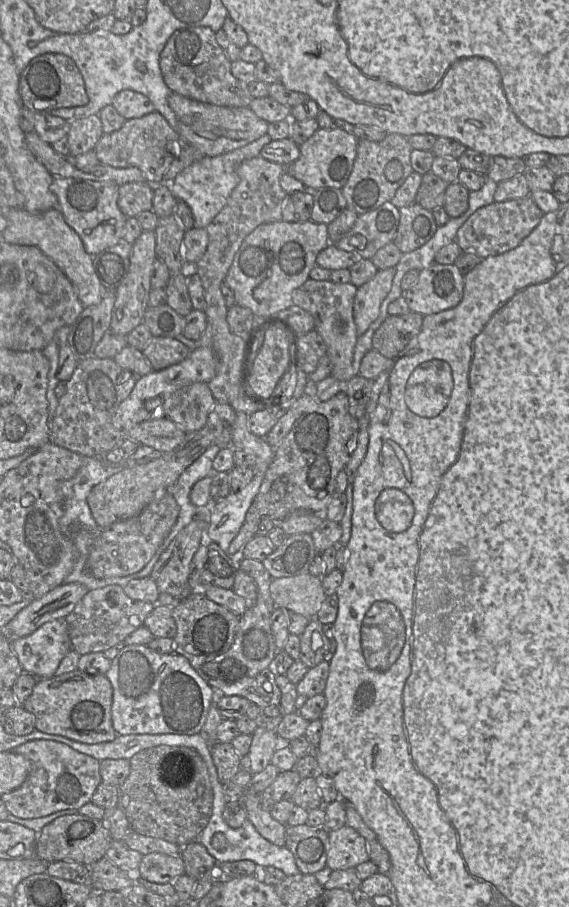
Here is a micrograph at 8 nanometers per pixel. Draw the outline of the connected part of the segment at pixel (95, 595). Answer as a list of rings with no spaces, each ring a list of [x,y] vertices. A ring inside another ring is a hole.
[[[108,585],[88,591],[74,609],[63,619],[69,633],[71,649],[80,655],[103,653],[124,642],[135,630],[144,625],[146,617],[156,604],[134,600],[119,585]]]

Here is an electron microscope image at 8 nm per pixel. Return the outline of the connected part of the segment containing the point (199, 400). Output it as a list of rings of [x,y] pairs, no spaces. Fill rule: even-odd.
[[[195,382],[165,399],[164,415],[188,433],[206,426],[208,415],[216,403],[207,383]]]

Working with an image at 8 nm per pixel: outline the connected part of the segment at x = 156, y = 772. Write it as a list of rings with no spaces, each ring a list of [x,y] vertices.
[[[160,745],[139,751],[129,759],[129,764],[129,775],[118,787],[118,807],[125,814],[130,831],[163,839],[180,847],[197,840],[211,817],[214,802],[208,770],[200,754],[190,747]]]

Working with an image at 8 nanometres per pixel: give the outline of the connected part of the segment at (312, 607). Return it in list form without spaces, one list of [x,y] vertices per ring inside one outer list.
[[[309,573],[272,579],[270,593],[275,607],[315,618],[326,599],[322,577]]]

